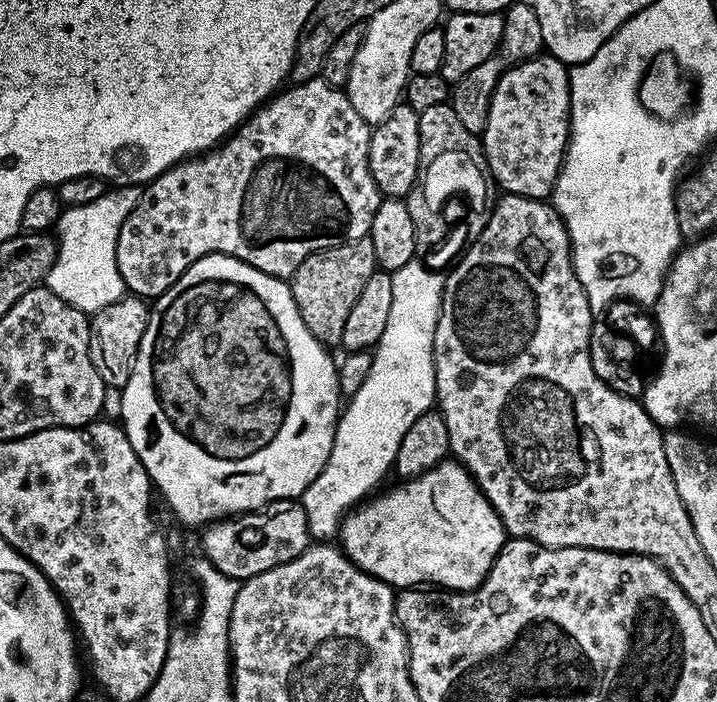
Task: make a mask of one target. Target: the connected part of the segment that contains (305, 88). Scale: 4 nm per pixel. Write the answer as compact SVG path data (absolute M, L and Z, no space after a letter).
M323 78L308 80L304 84L293 83L291 87L285 87L263 106L257 107L256 111L251 113L244 123L219 146L203 154L196 154L187 160L182 160L179 164L168 168L158 178L148 181L140 193L134 210L130 210L126 222L122 222L116 243L118 274L122 274L124 287L131 295L141 298L161 296L167 288L174 286L174 282L178 282L178 278L182 278L182 274L191 264L219 252L224 256L238 258L271 276L290 278L294 270L298 270L300 263L310 258L310 254L318 250L326 250L330 246L349 244L351 240L357 240L368 234L374 222L374 214L382 199L382 193L370 174L370 162L368 161L372 128L362 118L362 114L358 114L358 110L350 106L347 91L330 87Z

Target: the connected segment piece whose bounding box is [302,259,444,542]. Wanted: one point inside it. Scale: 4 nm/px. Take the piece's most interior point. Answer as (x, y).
(401, 385)

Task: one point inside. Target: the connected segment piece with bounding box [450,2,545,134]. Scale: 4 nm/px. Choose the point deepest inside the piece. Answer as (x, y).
(470, 98)

